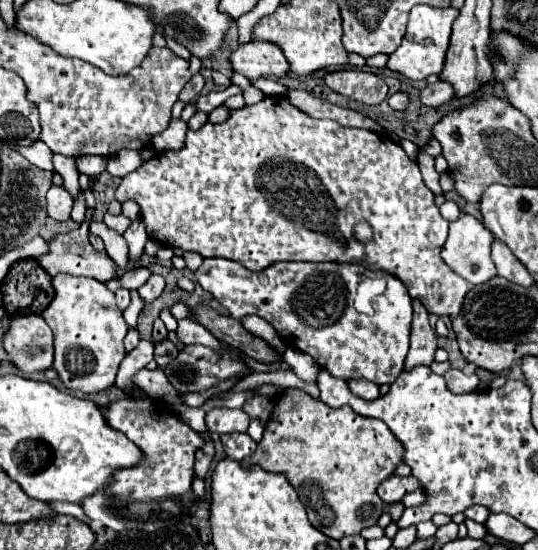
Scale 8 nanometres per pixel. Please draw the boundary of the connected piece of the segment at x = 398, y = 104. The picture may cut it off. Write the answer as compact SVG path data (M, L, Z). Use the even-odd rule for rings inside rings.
M396 92L388 98L388 104L394 108L394 110L406 110L410 106L410 96L406 92Z

